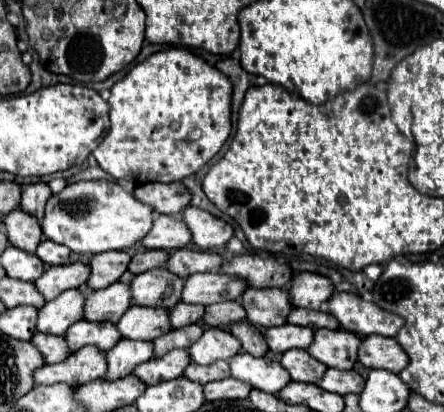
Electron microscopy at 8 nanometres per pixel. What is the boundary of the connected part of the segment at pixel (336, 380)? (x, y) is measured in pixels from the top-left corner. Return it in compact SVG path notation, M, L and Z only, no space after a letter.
M326 370L326 374L322 376L322 380L318 382L320 388L328 390L328 392L334 392L334 394L360 394L362 388L364 388L364 378L354 372L354 370L348 370L348 372L342 372L342 370Z

